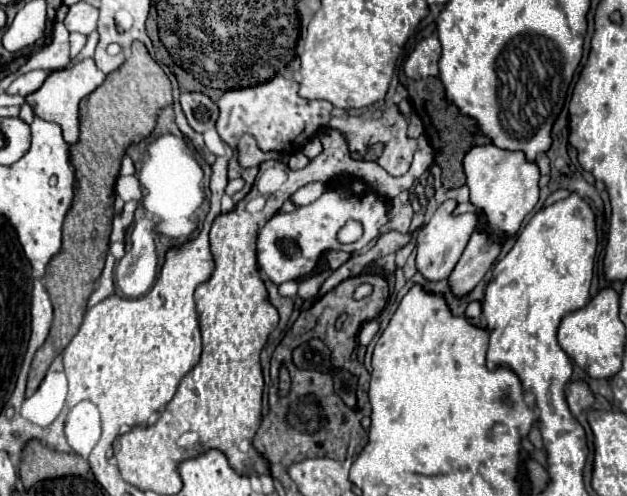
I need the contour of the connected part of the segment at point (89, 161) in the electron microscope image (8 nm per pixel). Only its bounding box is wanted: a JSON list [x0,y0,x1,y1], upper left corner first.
[26,41,170,397]

